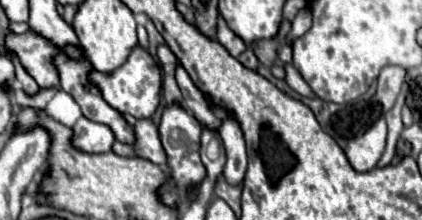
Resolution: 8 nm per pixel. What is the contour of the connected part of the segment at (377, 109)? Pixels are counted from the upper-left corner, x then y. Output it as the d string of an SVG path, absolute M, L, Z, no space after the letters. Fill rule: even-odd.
M386 66L380 72L380 76L378 76L376 94L368 102L356 102L352 106L346 106L338 114L334 114L330 118L330 122L324 126L324 130L346 152L346 156L348 156L348 160L350 160L354 170L368 172L380 160L380 156L384 152L384 146L386 146L386 120L384 120L384 114L394 106L404 78L406 78L406 70L404 68L400 68L400 66Z

